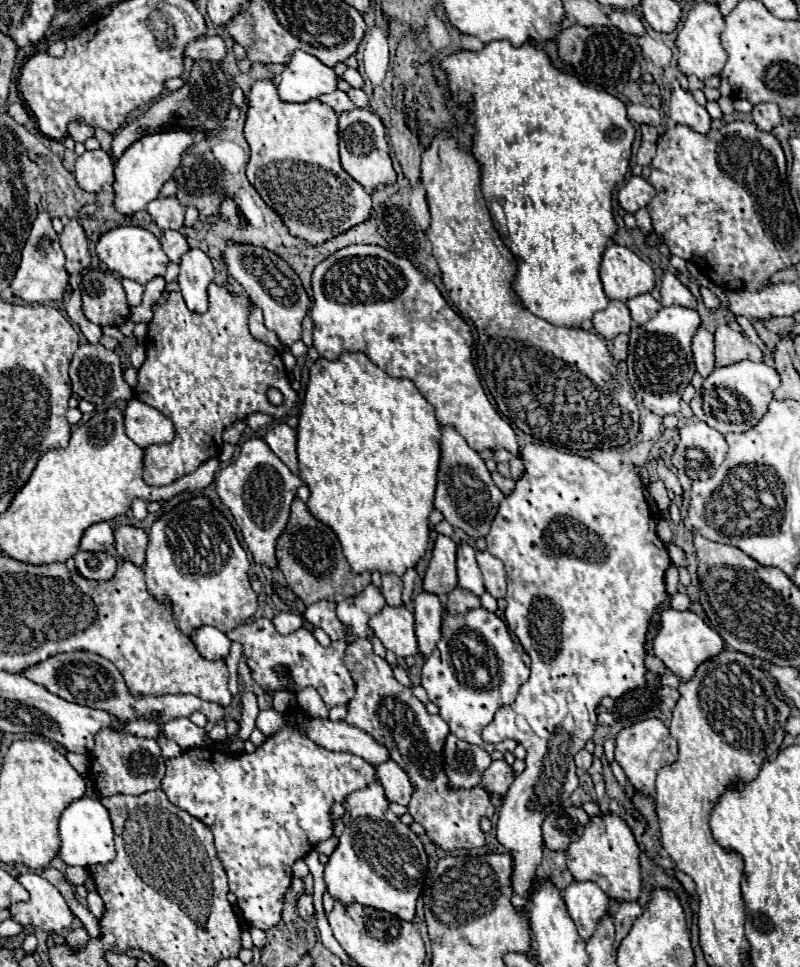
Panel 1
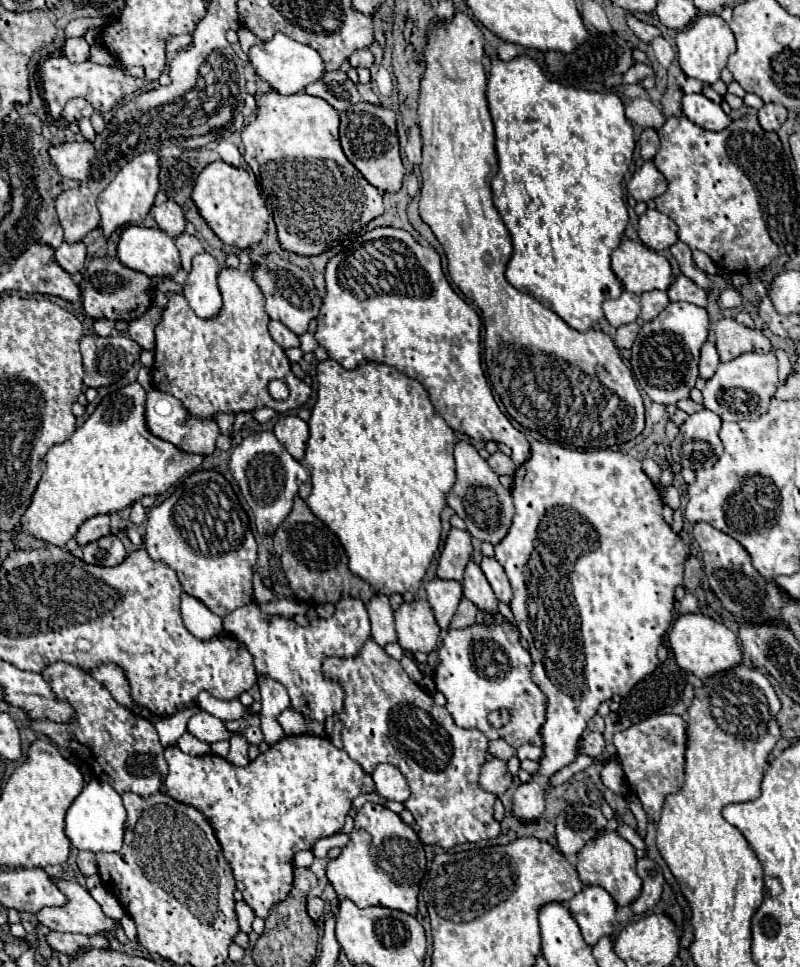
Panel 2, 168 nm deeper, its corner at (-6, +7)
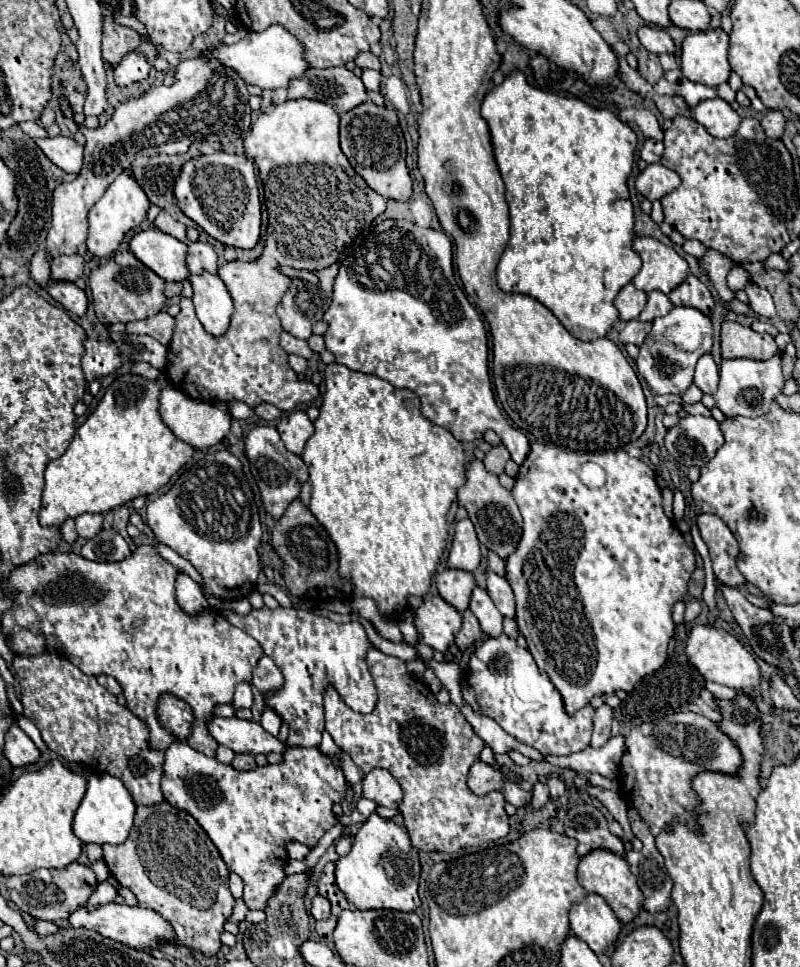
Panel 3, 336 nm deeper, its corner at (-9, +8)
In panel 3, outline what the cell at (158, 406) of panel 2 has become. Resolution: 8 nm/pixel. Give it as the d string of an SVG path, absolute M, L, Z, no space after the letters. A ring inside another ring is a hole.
M164 388L164 392L160 394L160 414L162 414L162 420L172 428L172 432L192 444L194 448L198 450L206 450L218 442L222 442L228 432L230 432L230 422L232 422L232 416L222 410L222 408L216 408L214 404L210 402L198 402L198 400L188 400L182 392L178 392L176 388Z

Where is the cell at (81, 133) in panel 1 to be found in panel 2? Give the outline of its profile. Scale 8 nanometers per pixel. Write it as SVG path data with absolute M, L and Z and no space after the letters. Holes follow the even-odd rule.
M73 99L63 109L63 119L69 121L69 123L75 123L75 121L79 121L83 117L89 119L91 115L93 115L93 105L87 103L85 99Z

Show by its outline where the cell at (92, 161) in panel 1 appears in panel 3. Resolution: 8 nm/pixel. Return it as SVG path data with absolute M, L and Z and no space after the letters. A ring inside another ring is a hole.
M54 136L54 138L34 138L34 142L64 172L72 172L72 174L80 172L84 146L80 146L74 138Z

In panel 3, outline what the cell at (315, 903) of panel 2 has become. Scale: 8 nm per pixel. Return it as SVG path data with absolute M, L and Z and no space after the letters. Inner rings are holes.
M316 896L312 900L312 916L314 920L326 920L330 916L330 902L324 896Z

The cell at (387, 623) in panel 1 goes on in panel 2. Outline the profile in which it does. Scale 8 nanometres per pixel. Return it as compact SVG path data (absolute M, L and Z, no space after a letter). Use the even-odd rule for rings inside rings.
M427 601L401 603L401 607L395 611L395 623L397 643L405 651L431 653L435 649L439 629L433 621L433 613Z

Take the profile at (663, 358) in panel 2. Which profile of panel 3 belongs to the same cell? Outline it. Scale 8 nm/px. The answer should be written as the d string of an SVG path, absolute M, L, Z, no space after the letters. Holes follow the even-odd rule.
M674 306L666 316L660 316L652 322L652 332L640 346L636 358L638 372L648 382L652 394L676 394L682 396L692 384L696 362L712 350L712 322L696 308Z

